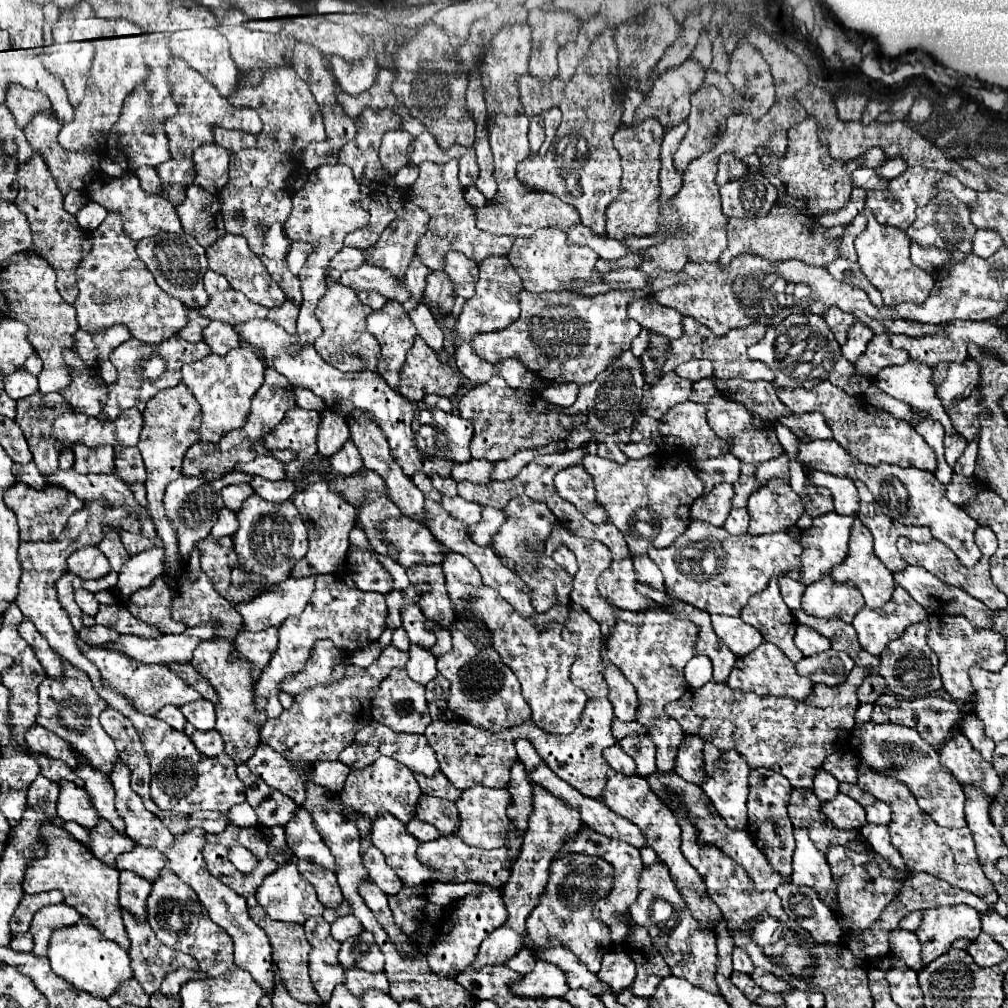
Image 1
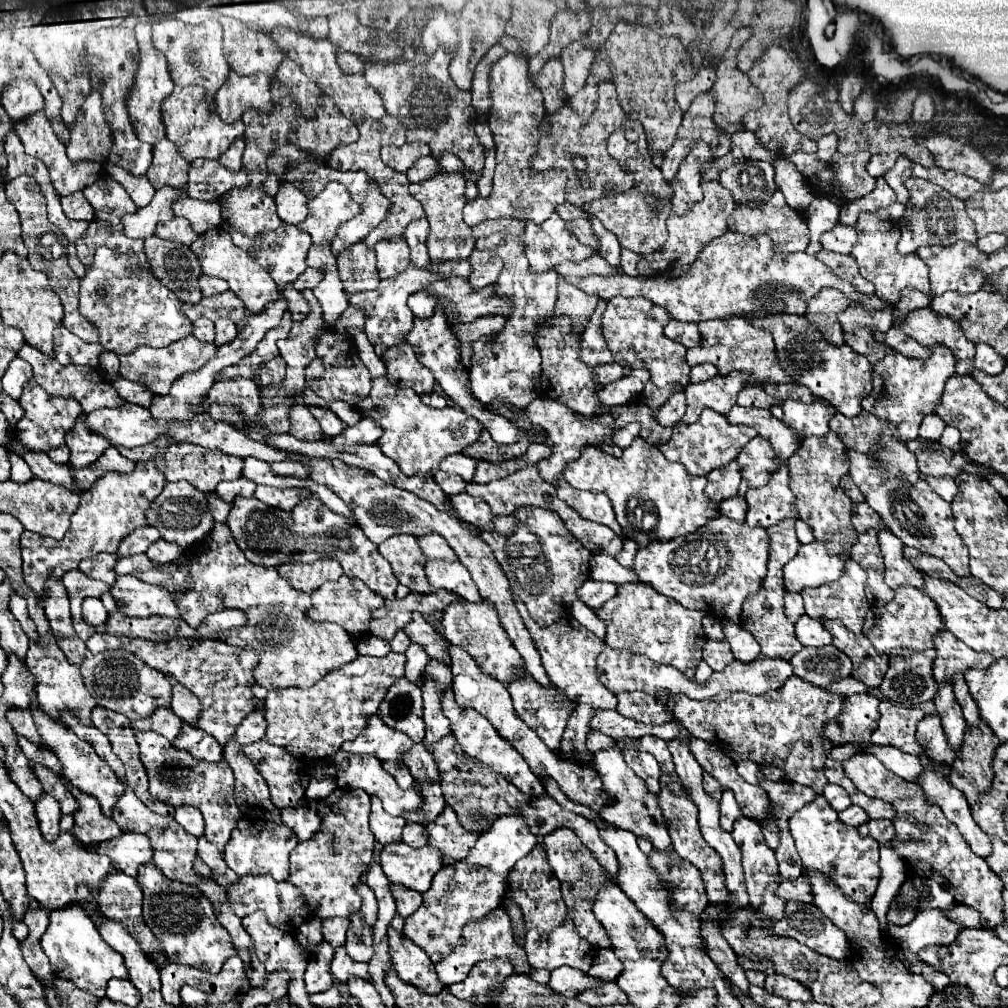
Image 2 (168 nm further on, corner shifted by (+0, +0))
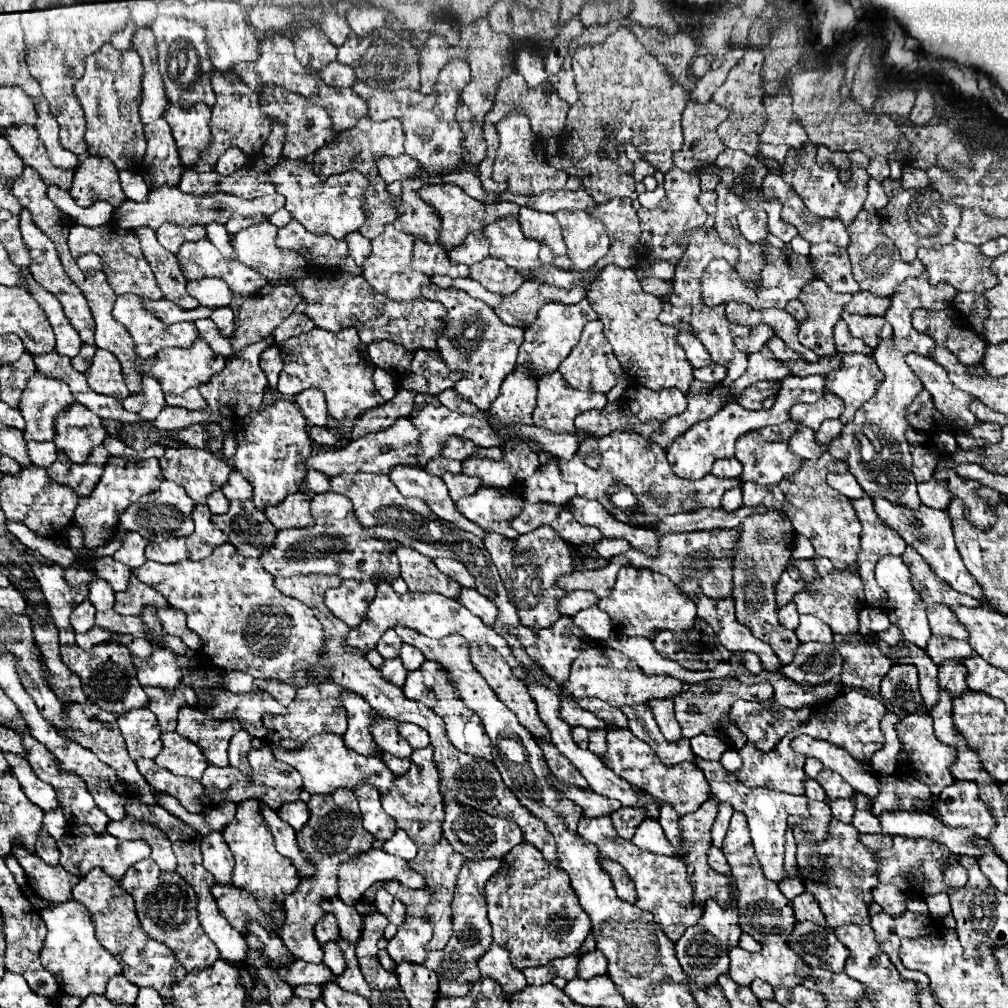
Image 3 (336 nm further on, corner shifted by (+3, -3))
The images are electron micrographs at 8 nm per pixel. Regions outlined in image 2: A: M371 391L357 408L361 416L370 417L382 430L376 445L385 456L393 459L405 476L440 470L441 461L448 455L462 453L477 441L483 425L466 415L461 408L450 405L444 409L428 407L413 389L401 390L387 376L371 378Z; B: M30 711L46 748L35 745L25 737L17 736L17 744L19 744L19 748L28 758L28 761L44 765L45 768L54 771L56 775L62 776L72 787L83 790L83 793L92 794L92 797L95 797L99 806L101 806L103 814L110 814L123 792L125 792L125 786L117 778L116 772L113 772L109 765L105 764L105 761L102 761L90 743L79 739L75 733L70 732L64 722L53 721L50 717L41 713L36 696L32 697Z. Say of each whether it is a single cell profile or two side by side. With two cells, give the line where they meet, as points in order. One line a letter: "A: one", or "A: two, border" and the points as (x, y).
A: one
B: two, border (46, 748), (55, 755), (60, 763), (62, 775)

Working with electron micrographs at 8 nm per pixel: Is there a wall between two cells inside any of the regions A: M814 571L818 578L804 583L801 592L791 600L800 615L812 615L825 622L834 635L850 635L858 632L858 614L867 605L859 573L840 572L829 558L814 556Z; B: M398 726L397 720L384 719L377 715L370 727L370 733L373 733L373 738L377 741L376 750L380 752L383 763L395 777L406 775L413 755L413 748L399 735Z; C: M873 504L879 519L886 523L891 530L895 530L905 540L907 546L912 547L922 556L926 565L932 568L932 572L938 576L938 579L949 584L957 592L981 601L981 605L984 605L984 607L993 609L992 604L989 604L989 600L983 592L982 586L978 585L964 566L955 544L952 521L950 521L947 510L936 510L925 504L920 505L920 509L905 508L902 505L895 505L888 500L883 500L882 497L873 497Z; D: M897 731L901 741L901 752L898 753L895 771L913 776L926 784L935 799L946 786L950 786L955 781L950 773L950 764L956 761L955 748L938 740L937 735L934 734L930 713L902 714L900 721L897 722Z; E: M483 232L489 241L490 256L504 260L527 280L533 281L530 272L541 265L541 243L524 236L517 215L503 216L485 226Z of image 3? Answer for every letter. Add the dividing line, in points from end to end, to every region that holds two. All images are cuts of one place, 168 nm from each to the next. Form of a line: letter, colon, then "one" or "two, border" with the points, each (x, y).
A: one
B: two, border (380, 753), (388, 751), (391, 754), (410, 759)
C: one
D: one
E: one

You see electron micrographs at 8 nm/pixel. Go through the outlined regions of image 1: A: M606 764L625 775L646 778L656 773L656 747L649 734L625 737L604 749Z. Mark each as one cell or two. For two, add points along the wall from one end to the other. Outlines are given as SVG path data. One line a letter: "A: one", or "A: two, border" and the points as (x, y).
A: two, border (617, 742), (632, 758), (636, 774)

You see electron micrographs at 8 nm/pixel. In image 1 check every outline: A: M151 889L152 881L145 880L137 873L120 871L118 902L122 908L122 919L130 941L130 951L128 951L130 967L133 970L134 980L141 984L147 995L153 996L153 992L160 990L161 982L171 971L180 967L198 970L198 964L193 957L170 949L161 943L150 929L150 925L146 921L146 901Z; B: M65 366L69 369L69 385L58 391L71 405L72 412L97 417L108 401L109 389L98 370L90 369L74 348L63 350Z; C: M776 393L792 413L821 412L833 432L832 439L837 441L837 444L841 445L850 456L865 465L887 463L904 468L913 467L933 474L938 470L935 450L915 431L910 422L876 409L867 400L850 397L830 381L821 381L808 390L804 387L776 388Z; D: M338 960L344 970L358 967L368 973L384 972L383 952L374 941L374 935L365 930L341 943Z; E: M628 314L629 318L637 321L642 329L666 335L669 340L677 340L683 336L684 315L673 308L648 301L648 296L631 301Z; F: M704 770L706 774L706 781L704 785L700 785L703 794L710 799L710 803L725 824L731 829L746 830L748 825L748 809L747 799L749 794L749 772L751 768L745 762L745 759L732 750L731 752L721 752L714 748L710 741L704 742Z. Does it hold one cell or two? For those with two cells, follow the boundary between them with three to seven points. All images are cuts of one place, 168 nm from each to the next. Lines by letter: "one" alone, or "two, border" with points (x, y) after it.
A: two, border (122, 910), (127, 911), (136, 920), (145, 921)
B: one
C: one
D: one
E: one
F: one

